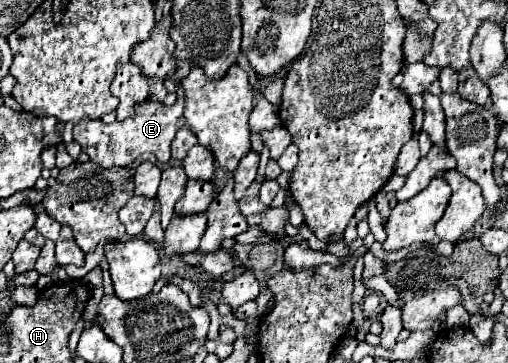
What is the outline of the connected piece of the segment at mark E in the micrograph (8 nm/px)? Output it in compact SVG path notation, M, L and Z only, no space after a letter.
M181 85L176 91L177 100L173 106L165 106L161 102L151 102L145 100L135 106L135 116L119 122L115 120L113 124L105 124L101 120L91 120L83 118L81 122L75 124L73 128L73 138L81 144L83 152L97 162L101 168L113 168L113 166L127 166L133 162L137 156L143 152L153 152L159 162L169 162L171 158L171 142L177 134L177 130L185 124L185 92Z

